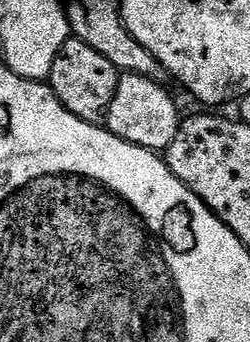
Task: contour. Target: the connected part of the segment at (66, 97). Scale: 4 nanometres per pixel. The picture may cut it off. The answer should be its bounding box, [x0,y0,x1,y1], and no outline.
[49,40,121,122]

